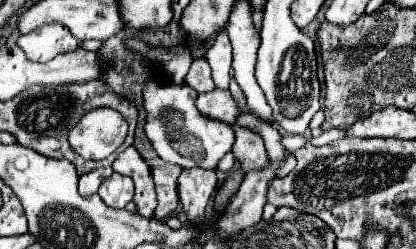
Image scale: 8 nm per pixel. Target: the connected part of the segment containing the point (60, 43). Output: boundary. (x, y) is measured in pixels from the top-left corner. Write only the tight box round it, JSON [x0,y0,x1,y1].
[18,23,80,63]

